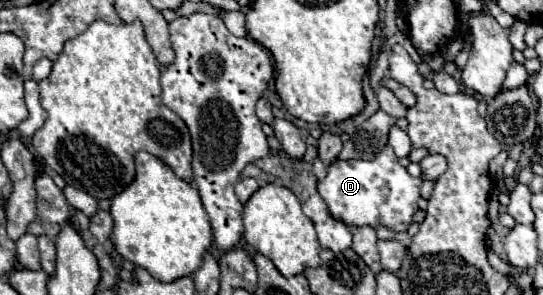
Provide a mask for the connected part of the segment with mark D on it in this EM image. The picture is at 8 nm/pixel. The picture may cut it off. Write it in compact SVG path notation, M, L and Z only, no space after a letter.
M387 144L375 160L335 160L327 176L319 182L319 194L327 202L331 216L351 226L387 226L391 230L407 230L419 202L421 178L409 176L399 164L393 148Z

